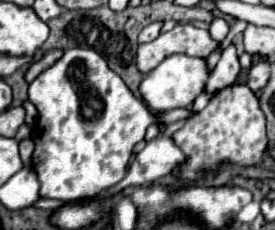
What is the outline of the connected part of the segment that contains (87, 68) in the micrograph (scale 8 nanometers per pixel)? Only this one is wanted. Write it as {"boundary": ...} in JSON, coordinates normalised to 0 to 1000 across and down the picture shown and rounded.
{"boundary":[[[287,204],[244,213],[229,257],[105,370],[105,430],[142,474],[142,526],[113,578],[127,622],[120,735],[149,796],[142,848],[215,874],[338,857],[433,796],[455,770],[484,639],[527,596],[549,535],[622,543],[702,500],[680,474],[556,500],[353,222]]]}

